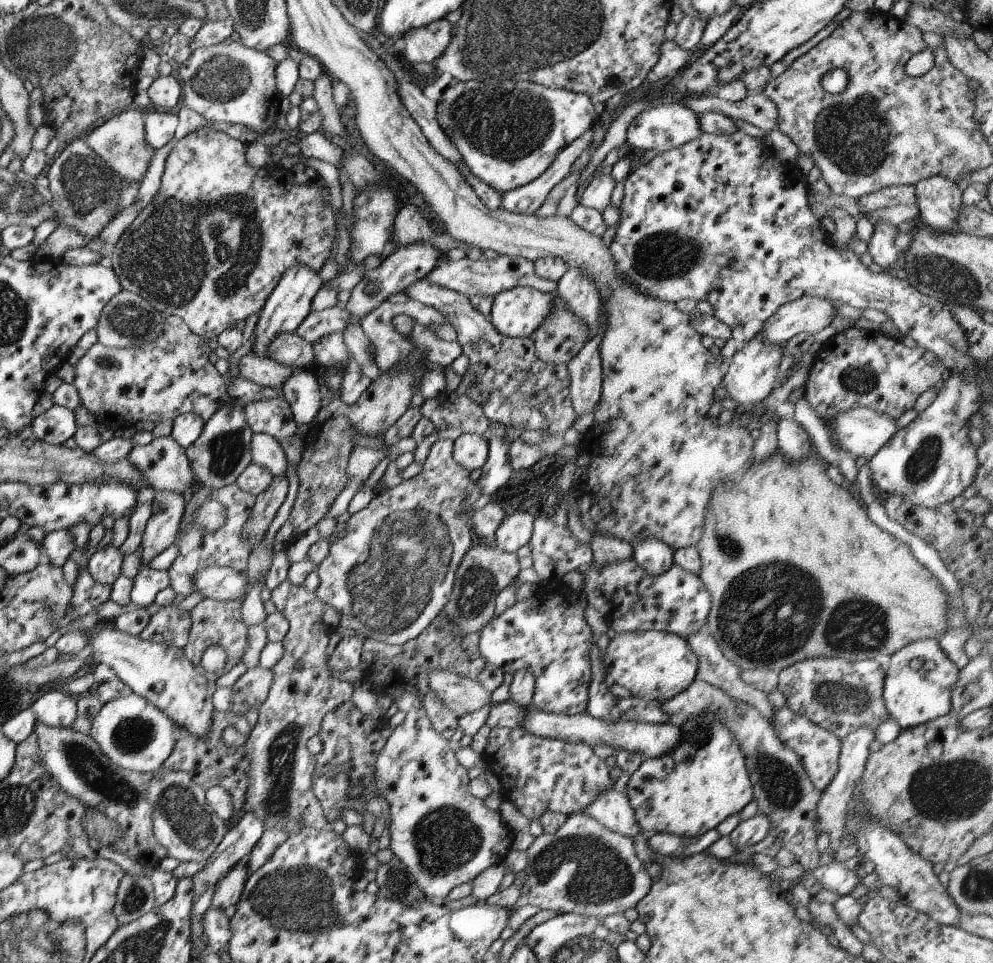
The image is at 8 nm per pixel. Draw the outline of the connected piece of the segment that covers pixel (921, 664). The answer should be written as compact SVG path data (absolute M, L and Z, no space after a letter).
M916 640L894 652L883 663L882 716L897 722L901 729L913 728L939 718L950 710L950 696L958 669L939 647L938 640Z

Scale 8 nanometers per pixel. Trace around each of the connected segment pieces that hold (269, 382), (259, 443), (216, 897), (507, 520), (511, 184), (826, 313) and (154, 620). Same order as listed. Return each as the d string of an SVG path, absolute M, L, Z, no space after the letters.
M249 351L239 358L237 362L237 374L241 378L247 378L263 387L273 388L280 391L281 384L289 378L292 373L289 366L283 366L269 358L259 358Z
M265 433L252 434L251 461L265 468L273 478L286 478L287 461L278 440Z
M243 861L237 862L227 872L227 876L222 876L221 880L215 882L210 907L223 911L229 906L235 906L241 896L247 875Z
M527 512L504 515L501 524L495 529L493 538L495 546L503 552L515 553L523 544L528 544L534 519L534 516Z
M509 79L457 81L441 92L441 100L436 104L437 124L457 148L468 171L500 194L539 178L560 150L590 128L595 117L595 105L586 94Z
M802 296L779 308L765 322L758 334L765 342L784 344L798 332L815 334L830 326L836 316L832 302L815 296Z
M164 606L150 615L145 628L138 634L147 642L165 644L182 649L190 626L189 613L176 606Z

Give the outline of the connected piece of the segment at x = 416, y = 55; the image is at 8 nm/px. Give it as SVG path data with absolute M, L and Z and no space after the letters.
M445 19L429 22L427 26L413 28L405 32L400 38L405 44L399 55L401 60L409 65L425 64L432 62L445 52L449 40L451 40L452 24Z

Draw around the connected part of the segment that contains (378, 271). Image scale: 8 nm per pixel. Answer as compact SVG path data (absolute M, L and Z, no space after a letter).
M411 242L407 246L395 249L395 252L382 260L376 268L364 270L363 278L350 290L350 296L344 308L349 314L348 323L359 324L359 320L362 320L363 316L367 316L371 310L375 310L389 296L402 292L407 286L411 286L417 280L427 276L443 257L444 255L429 242Z

